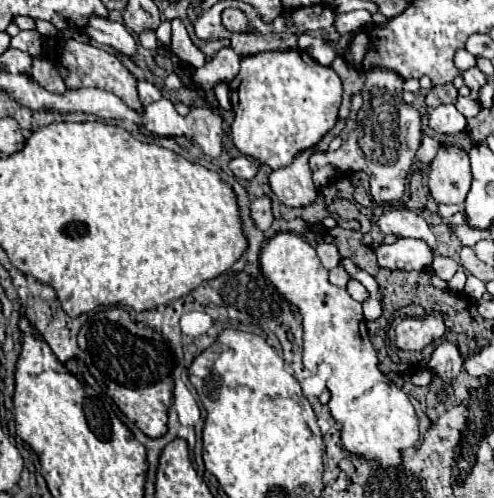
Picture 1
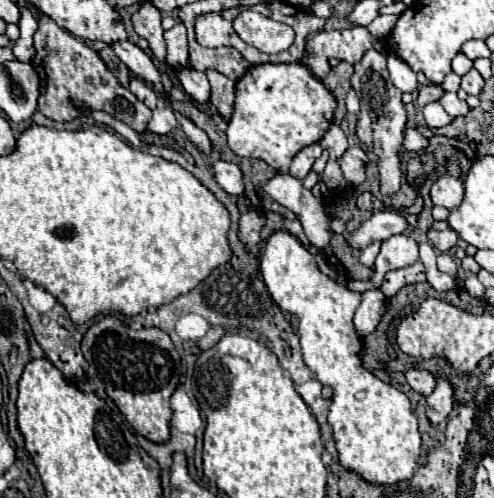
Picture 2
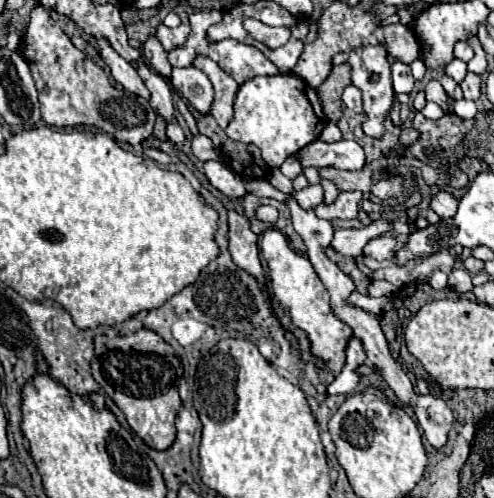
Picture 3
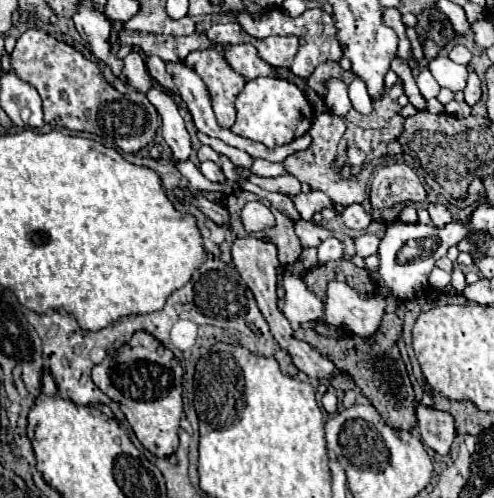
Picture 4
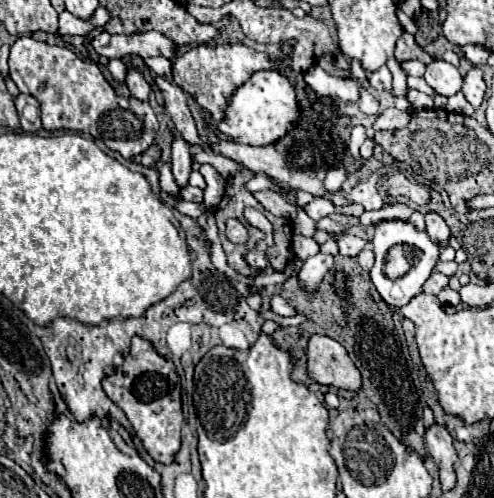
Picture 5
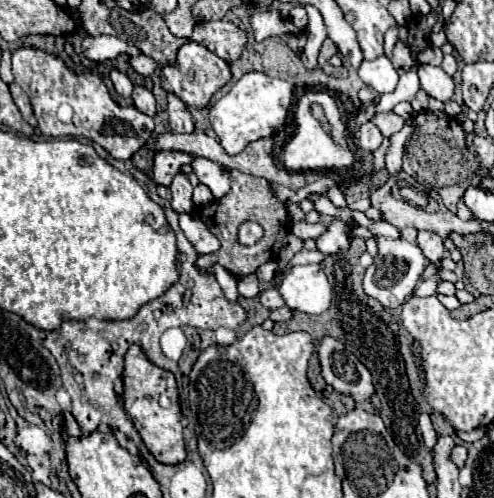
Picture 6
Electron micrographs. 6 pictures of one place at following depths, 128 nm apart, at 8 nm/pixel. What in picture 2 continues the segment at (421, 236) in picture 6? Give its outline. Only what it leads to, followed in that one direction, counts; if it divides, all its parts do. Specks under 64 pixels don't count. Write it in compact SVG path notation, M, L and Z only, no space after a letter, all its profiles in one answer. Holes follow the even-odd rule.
M450 164L446 168L446 174L434 182L434 186L430 190L430 196L432 196L432 202L436 206L448 208L448 210L460 206L460 200L464 198L464 184L454 176L458 172L460 172L460 166Z

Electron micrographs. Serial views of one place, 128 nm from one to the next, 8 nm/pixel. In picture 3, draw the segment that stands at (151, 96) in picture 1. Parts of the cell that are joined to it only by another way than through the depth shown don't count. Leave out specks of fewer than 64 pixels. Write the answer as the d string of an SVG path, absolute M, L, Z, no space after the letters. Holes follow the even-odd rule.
M96 38L96 48L102 56L102 60L110 66L110 72L112 72L112 78L122 84L128 92L136 94L136 96L142 96L148 100L148 90L142 82L142 78L138 76L138 72L110 46L110 42L106 38Z

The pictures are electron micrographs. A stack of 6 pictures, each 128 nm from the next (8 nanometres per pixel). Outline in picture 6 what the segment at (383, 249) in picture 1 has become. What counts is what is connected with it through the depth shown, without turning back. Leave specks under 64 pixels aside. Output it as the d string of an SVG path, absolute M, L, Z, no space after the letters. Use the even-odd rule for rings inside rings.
M334 218L326 232L316 238L316 248L322 254L336 254L336 252L346 252L350 246L350 238L344 232L344 222L340 218Z

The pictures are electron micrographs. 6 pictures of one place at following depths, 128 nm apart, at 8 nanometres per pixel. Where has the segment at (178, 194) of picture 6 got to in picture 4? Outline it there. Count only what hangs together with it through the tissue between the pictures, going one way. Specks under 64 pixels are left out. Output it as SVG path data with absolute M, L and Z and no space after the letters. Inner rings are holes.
M152 84L148 90L148 100L156 106L158 114L162 116L162 136L172 148L172 160L174 162L186 162L190 158L190 134L184 126L182 116L178 114L178 108L168 92L164 92L158 84Z

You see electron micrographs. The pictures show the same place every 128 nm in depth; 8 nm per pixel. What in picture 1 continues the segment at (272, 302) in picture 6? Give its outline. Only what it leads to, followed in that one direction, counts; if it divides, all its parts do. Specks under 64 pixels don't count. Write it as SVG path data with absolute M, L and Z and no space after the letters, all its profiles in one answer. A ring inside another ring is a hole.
M278 232L274 238L266 242L266 246L260 252L262 258L262 272L270 280L270 284L290 302L296 304L296 308L302 314L302 326L304 326L304 366L308 370L318 370L318 364L330 364L332 366L332 376L326 382L326 388L330 390L332 398L328 402L330 414L336 422L342 424L340 438L342 438L342 448L348 454L360 456L364 460L374 460L382 468L390 466L400 466L402 464L402 450L414 446L420 438L418 432L418 416L414 412L414 406L410 398L394 386L380 370L378 370L378 358L376 350L368 338L366 332L366 322L360 312L360 302L356 302L346 288L338 288L328 282L328 270L320 264L316 250L302 240L300 236L292 232Z

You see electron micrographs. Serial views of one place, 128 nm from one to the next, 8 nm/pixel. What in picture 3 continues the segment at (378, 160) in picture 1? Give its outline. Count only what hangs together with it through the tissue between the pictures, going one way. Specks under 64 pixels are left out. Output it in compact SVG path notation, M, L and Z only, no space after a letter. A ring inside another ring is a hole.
M384 44L378 46L360 46L350 52L350 66L352 66L352 84L362 90L364 96L364 112L368 120L362 124L362 130L378 138L384 134L384 120L388 118L388 110L392 108L394 102L394 92L392 92L392 80L390 80L390 62L388 62L388 52ZM288 158L288 160L280 166L280 172L282 172L284 176L288 176L290 180L294 180L294 178L302 172L302 168L300 168L300 164L298 164L296 158Z

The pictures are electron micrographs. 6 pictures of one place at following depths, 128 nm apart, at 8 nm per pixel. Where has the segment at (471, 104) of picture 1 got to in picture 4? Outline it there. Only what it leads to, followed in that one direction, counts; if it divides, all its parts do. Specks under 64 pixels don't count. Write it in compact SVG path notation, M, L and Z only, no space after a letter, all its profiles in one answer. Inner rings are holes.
M426 68L418 72L418 76L416 76L416 84L418 84L422 96L428 98L428 100L430 100L430 98L436 98L436 94L438 94L438 90L440 90L440 86L438 86L436 80L434 80L434 76L432 76Z

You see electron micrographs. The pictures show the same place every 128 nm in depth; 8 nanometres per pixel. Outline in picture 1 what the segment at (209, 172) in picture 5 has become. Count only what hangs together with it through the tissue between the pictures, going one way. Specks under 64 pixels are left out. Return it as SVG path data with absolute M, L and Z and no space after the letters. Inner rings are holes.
M240 156L240 158L234 158L228 162L228 168L230 172L236 176L236 178L244 178L244 180L252 180L258 172L256 164L252 160L248 160L246 156Z

